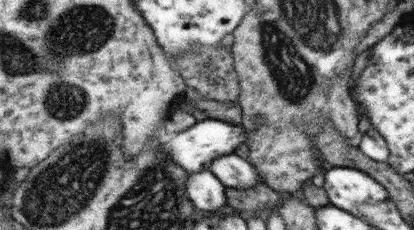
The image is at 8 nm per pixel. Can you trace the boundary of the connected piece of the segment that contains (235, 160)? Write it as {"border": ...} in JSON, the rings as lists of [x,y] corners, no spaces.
{"border":[[[235,153],[215,159],[211,162],[209,170],[221,181],[225,188],[243,190],[251,188],[261,181],[261,176],[257,173],[257,169]]]}

